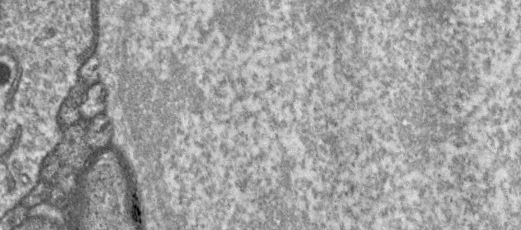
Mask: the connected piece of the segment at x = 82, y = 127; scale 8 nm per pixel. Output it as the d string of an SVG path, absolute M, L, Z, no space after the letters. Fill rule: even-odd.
M79 121L64 127L62 139L54 151L61 165L73 168L77 171L77 176L82 173L92 156L92 148L86 141L86 123Z

